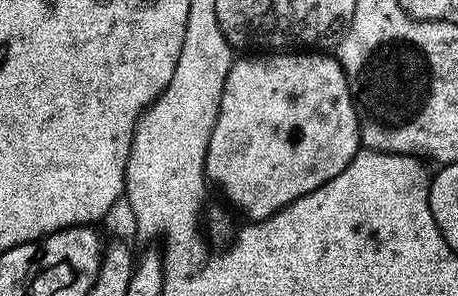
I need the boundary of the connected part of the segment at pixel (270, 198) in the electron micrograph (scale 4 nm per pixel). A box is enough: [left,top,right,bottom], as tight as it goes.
[204,50,361,222]

